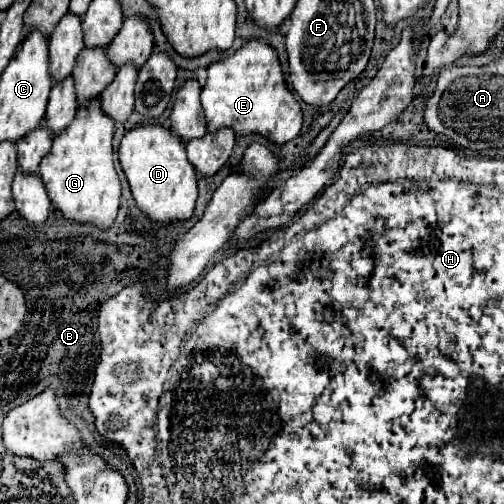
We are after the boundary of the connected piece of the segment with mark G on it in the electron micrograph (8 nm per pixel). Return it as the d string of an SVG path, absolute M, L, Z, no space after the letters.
M100 97L78 105L74 121L54 135L52 149L42 157L38 173L52 197L52 203L64 217L94 223L106 229L114 223L120 205L120 179L114 169L112 151L114 119L100 105Z

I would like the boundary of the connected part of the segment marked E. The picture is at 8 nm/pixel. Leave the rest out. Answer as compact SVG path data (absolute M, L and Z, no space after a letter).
M262 39L244 41L242 47L238 47L234 53L220 55L220 59L208 67L208 81L202 89L202 107L206 111L208 131L232 127L238 135L248 135L248 133L266 135L276 145L282 145L282 143L294 139L302 127L302 111L284 81L284 73L282 73L280 61L278 61L278 51L272 45L264 43Z

